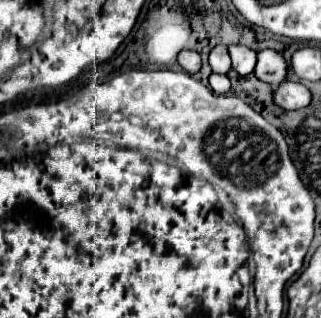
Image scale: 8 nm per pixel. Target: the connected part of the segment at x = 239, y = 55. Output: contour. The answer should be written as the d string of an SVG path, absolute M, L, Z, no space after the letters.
M233 44L233 46L229 46L229 54L231 54L233 70L237 70L241 76L247 76L253 72L255 62L257 62L255 50L241 46L241 44Z

